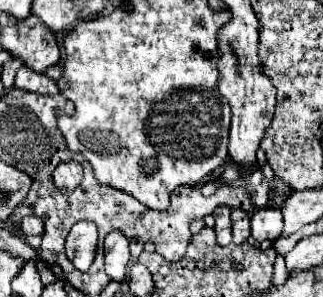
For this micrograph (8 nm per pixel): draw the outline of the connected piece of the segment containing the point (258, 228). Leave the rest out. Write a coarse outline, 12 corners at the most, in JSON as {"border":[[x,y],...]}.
{"border":[[259,207],[251,213],[251,235],[261,243],[283,231],[281,211]]}

